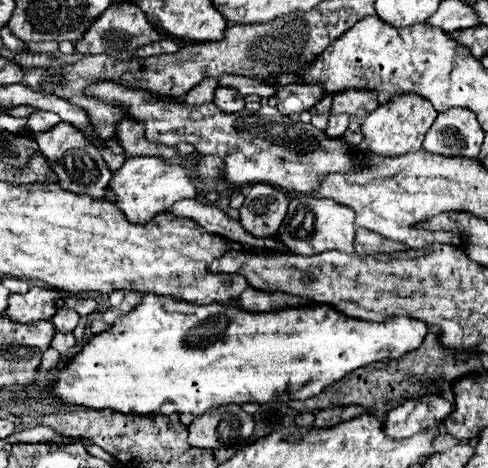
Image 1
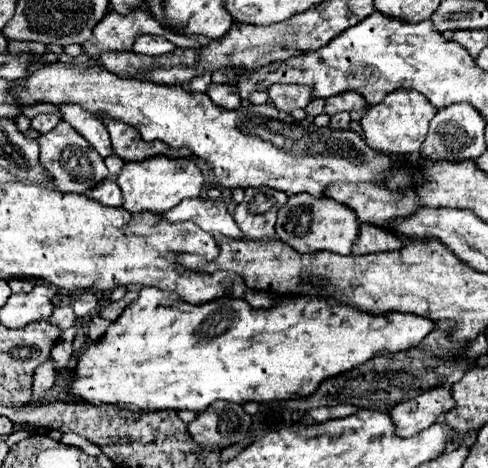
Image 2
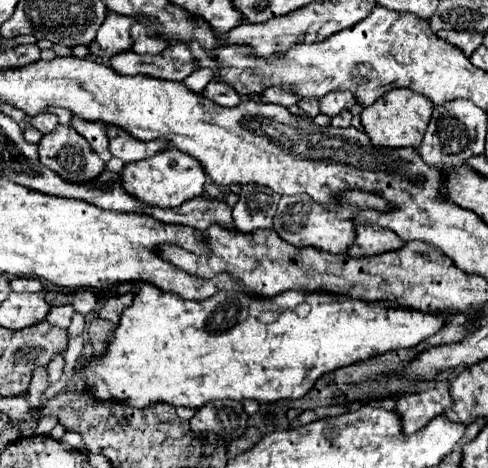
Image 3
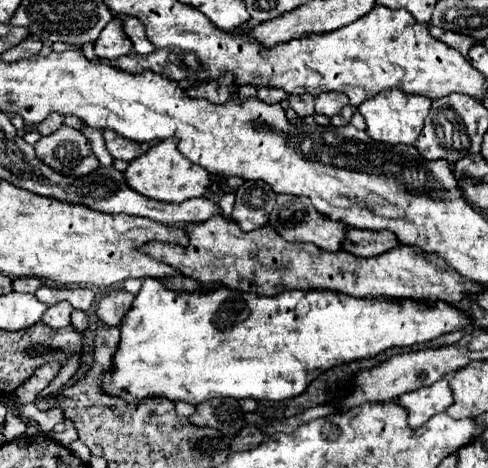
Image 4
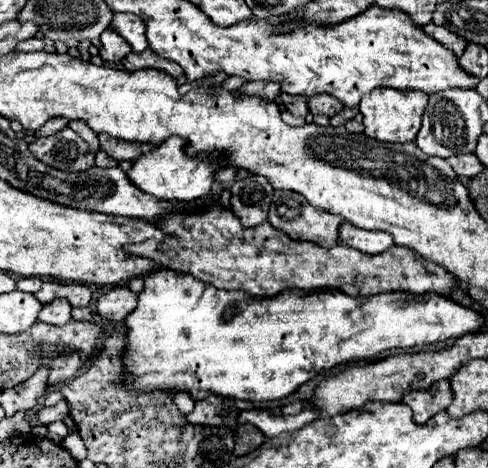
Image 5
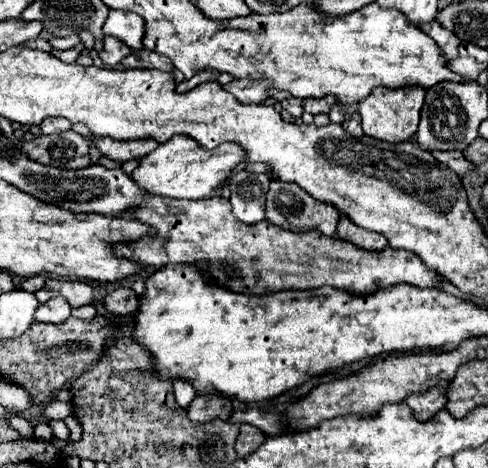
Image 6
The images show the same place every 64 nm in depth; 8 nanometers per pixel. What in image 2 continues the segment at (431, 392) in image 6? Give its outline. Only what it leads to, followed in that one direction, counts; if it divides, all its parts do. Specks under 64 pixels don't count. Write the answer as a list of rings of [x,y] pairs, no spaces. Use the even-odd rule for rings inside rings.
[[[434,388],[416,398],[396,404],[390,410],[390,418],[396,426],[394,432],[400,438],[408,438],[436,424],[442,418],[442,414],[446,414],[452,408],[454,408],[454,400],[450,392],[446,392],[444,388]]]

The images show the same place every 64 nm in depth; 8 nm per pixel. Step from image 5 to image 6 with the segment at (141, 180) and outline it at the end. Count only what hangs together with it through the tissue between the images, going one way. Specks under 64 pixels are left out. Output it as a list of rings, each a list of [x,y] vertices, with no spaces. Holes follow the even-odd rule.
[[[172,136],[172,140],[158,144],[156,150],[140,158],[138,168],[130,176],[148,194],[202,200],[208,198],[216,190],[216,186],[220,186],[242,160],[244,150],[238,144],[220,144],[214,150],[206,150],[186,136]]]

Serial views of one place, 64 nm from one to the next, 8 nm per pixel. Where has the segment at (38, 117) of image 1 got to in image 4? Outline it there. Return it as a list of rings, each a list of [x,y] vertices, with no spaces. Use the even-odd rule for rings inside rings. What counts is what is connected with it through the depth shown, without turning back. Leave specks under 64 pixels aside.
[[[52,112],[52,114],[48,114],[48,116],[36,126],[36,130],[38,130],[42,136],[48,136],[48,134],[56,132],[56,128],[60,128],[60,126],[62,126],[62,116],[56,114],[56,112]]]

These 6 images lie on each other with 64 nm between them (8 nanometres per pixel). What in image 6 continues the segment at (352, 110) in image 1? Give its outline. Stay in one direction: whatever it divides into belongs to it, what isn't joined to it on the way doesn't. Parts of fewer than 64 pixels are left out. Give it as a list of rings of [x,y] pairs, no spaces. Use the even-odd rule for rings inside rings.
[[[324,96],[320,100],[304,100],[304,110],[310,114],[328,114],[334,104],[334,96]]]

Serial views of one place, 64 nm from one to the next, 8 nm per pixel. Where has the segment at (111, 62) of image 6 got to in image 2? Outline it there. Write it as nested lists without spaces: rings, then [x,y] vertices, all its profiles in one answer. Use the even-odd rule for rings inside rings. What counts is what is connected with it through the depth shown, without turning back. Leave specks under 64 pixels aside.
[[[134,8],[134,12],[130,14],[118,14],[114,10],[108,12],[108,16],[104,16],[104,20],[100,20],[100,24],[96,24],[96,28],[92,30],[92,38],[88,42],[84,42],[82,50],[88,56],[100,56],[102,52],[130,52],[136,38],[142,34],[152,34],[152,36],[162,36],[166,40],[170,40],[172,44],[176,44],[178,48],[198,48],[200,42],[194,36],[180,36],[176,32],[172,32],[170,28],[164,28],[162,24],[158,24],[156,20],[152,20],[152,14],[148,10],[142,8]]]

